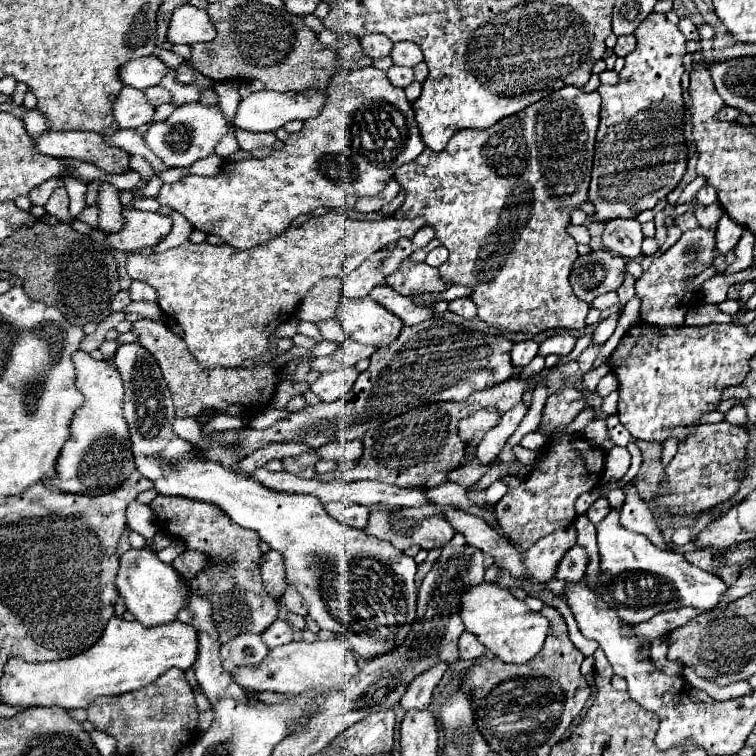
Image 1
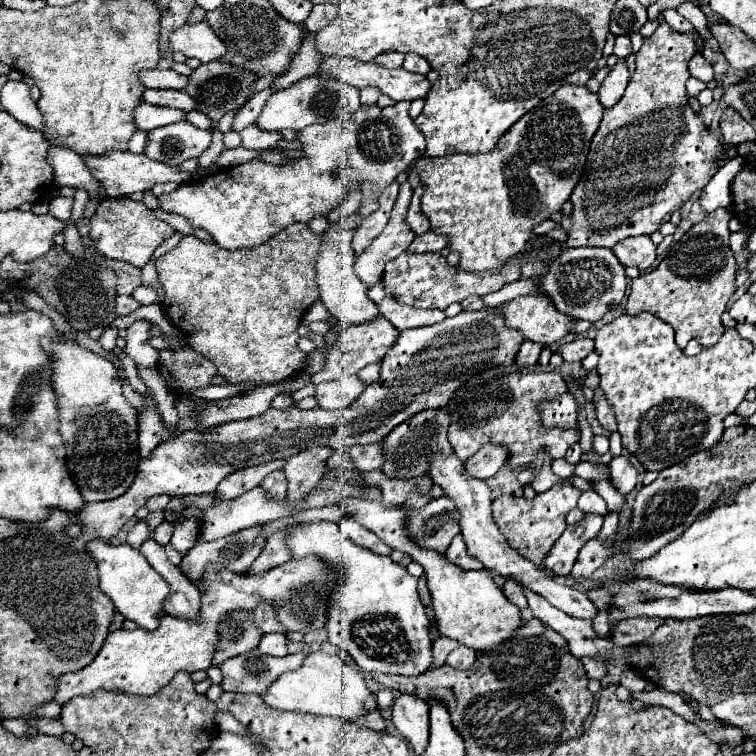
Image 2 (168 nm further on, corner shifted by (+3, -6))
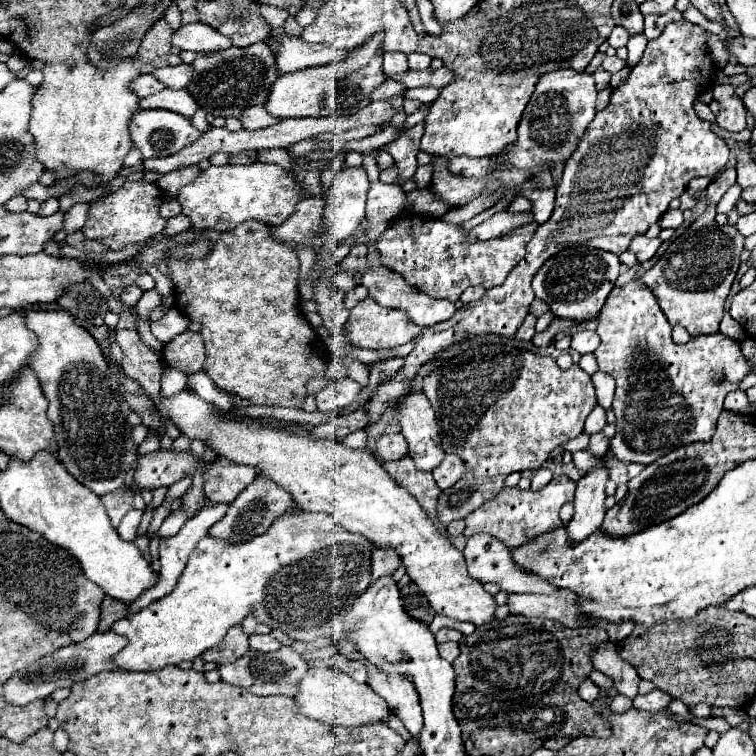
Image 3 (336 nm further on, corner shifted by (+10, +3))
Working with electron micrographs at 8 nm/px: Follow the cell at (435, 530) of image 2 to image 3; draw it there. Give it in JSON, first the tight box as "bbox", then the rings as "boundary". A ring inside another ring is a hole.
{"bbox":[423,334,597,526],"boundary":[[[497,334],[475,336],[469,348],[465,348],[449,362],[433,368],[423,378],[423,390],[437,414],[443,450],[447,454],[453,452],[459,458],[465,458],[467,466],[465,476],[455,486],[445,490],[439,498],[437,514],[443,526],[453,520],[465,518],[483,502],[495,498],[509,474],[539,470],[549,452],[553,452],[565,440],[571,440],[583,432],[583,422],[597,404],[591,376],[585,374],[577,364],[573,364],[569,370],[561,370],[551,356],[533,354],[525,348],[519,348],[515,338]]]}

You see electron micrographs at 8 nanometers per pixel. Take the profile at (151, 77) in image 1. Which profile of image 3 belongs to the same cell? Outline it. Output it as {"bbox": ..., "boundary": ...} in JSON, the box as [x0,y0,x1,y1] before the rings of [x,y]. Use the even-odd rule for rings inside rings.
{"bbox":[153,64,193,90],"boundary":[[[179,64],[179,66],[165,66],[165,68],[157,68],[153,72],[153,76],[163,82],[167,88],[179,90],[179,88],[187,88],[187,84],[191,82],[193,76],[193,66],[191,64]]]}

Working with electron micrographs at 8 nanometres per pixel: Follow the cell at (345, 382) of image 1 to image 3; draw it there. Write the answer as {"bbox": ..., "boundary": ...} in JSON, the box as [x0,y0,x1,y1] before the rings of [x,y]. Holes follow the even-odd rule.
{"bbox":[315,378,361,414],"boundary":[[[351,378],[337,380],[337,382],[321,388],[321,392],[315,396],[317,398],[317,410],[323,414],[341,412],[343,408],[347,408],[349,404],[355,402],[359,392],[361,392],[361,386],[357,382],[353,382]]]}

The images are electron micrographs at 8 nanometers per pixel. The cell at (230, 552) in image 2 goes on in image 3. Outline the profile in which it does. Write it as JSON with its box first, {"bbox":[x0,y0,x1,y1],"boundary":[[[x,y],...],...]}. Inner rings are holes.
{"bbox":[209,476,293,542],"boundary":[[[257,476],[237,498],[233,504],[229,504],[225,518],[221,518],[221,522],[213,524],[209,534],[217,536],[217,538],[225,538],[227,542],[243,542],[249,540],[257,534],[263,534],[275,520],[275,516],[281,516],[287,508],[291,508],[293,500],[289,498],[289,494],[285,490],[281,490],[281,486],[269,482],[269,478],[265,476]]]}

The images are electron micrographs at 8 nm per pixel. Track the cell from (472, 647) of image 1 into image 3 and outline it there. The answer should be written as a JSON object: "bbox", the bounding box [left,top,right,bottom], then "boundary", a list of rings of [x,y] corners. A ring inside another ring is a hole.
{"bbox":[439,642,459,662],"boundary":[[[445,642],[445,644],[439,644],[439,654],[441,654],[441,658],[453,662],[453,660],[459,656],[459,644],[457,644],[457,642]]]}

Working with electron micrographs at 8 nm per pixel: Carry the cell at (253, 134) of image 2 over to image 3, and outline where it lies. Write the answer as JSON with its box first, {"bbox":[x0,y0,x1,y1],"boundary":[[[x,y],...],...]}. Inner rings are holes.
{"bbox":[241,106,279,130],"boundary":[[[251,106],[249,110],[245,110],[245,114],[241,114],[241,122],[243,122],[243,128],[259,130],[259,128],[267,128],[267,126],[277,124],[279,118],[273,118],[265,110],[265,106]]]}

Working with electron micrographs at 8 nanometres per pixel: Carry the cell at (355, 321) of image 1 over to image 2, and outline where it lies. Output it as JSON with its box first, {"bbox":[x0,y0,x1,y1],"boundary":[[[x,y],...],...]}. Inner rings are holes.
{"bbox":[316,217,380,325],"boundary":[[[344,217],[338,223],[332,223],[330,229],[324,233],[324,243],[320,247],[318,253],[318,263],[316,263],[316,283],[320,287],[320,301],[326,305],[326,309],[338,317],[342,323],[346,325],[362,325],[362,323],[370,323],[372,319],[380,319],[380,311],[376,307],[376,303],[372,303],[368,299],[368,287],[364,287],[364,283],[358,283],[354,271],[352,271],[352,263],[356,259],[354,251],[352,251],[352,235],[354,235],[354,221],[352,217]]]}

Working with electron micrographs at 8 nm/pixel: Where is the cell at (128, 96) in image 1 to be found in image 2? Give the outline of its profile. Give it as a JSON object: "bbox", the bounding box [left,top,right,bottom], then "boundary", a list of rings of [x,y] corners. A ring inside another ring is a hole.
{"bbox":[134,101,184,131],"boundary":[[[140,101],[134,107],[134,123],[138,129],[142,131],[150,131],[162,125],[170,125],[184,119],[184,111],[180,109],[166,109],[166,107],[156,107],[156,105],[148,105],[144,101]]]}

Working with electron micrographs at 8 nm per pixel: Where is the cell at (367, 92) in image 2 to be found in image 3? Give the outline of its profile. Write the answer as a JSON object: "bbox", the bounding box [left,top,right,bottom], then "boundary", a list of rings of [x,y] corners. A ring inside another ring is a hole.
{"bbox":[371,80,407,100],"boundary":[[[385,80],[379,88],[375,88],[371,100],[387,100],[387,98],[393,98],[393,96],[403,96],[405,90],[407,90],[407,86],[393,82],[393,80]]]}

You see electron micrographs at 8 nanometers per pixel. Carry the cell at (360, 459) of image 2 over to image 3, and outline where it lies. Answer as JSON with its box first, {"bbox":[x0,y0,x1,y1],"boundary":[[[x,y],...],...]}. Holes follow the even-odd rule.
{"bbox":[377,434,409,460],"boundary":[[[385,434],[379,438],[379,446],[377,446],[377,454],[383,460],[401,460],[409,456],[409,448],[407,448],[407,440],[403,434]]]}

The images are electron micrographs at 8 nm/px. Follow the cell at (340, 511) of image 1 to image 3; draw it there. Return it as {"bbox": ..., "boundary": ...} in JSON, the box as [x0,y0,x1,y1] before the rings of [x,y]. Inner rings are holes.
{"bbox":[371,546,401,580],"boundary":[[[375,546],[375,550],[373,550],[371,556],[373,556],[373,562],[371,562],[373,580],[389,576],[389,574],[395,574],[397,568],[401,566],[401,560],[397,558],[395,550],[381,550],[381,548]]]}

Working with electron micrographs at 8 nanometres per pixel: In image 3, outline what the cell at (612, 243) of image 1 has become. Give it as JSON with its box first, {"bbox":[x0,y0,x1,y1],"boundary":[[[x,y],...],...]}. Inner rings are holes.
{"bbox":[629,236,663,262],"boundary":[[[637,236],[637,238],[633,238],[633,242],[631,242],[629,250],[637,256],[637,260],[639,260],[639,262],[647,262],[647,260],[651,260],[651,258],[657,254],[657,250],[659,250],[659,246],[661,246],[661,244],[663,244],[663,242],[661,242],[661,238]]]}

